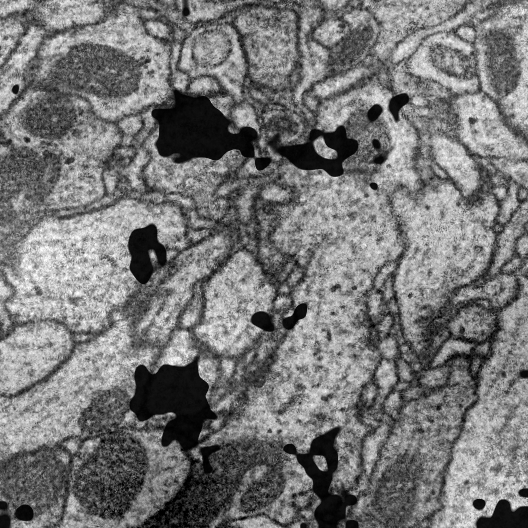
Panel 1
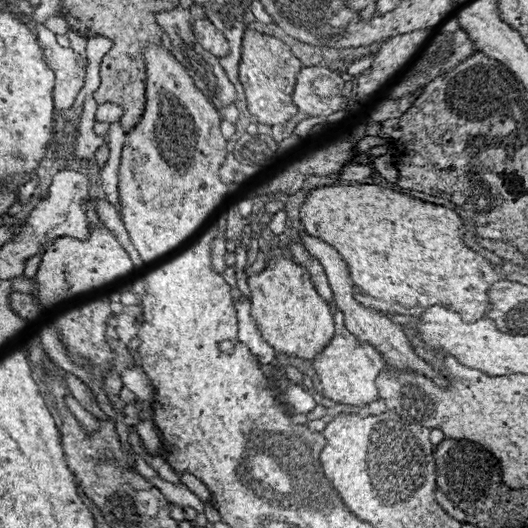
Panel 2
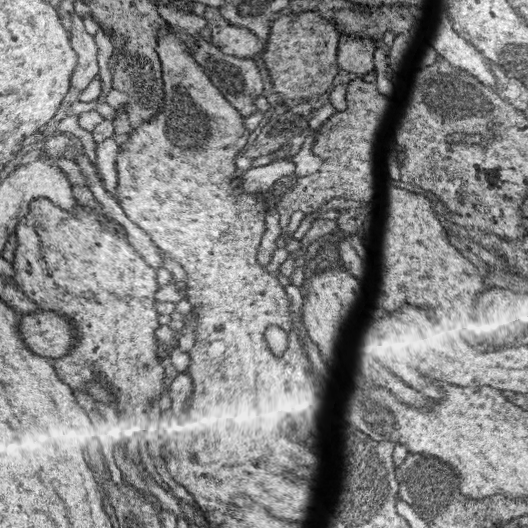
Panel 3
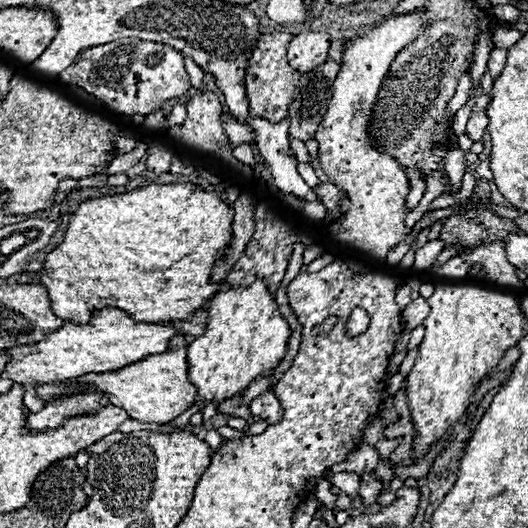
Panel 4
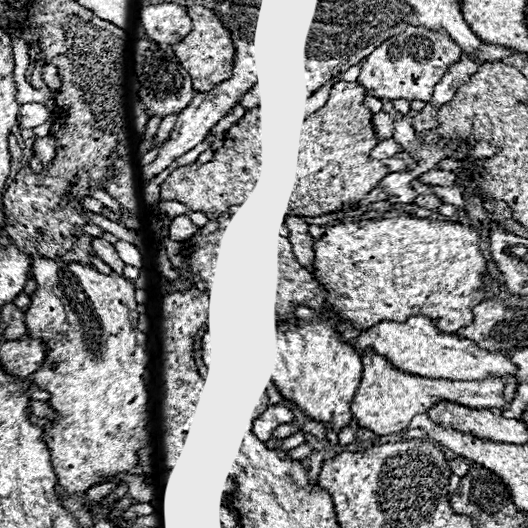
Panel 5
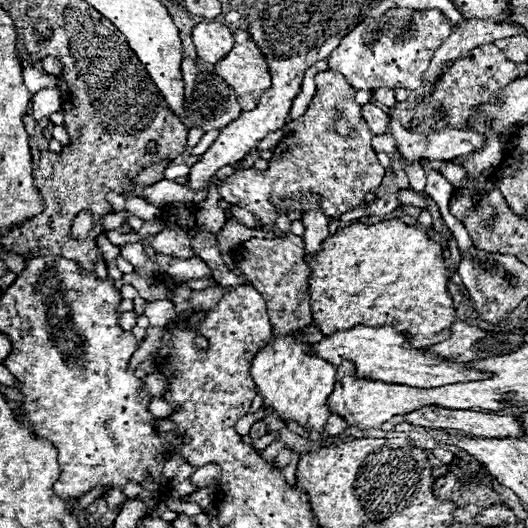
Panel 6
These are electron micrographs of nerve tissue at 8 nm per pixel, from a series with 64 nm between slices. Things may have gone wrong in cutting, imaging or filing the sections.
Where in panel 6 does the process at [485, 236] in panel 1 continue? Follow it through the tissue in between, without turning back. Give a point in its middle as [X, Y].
[74, 397]

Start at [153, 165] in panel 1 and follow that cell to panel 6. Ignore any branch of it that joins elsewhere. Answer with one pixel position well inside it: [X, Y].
[342, 174]

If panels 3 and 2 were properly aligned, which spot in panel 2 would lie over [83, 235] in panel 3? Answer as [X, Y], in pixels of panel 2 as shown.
[97, 266]

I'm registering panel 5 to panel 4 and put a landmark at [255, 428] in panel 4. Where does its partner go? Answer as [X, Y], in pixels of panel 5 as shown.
[283, 441]

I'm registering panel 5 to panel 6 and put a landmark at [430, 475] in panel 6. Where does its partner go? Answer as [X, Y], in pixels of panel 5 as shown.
[445, 489]

